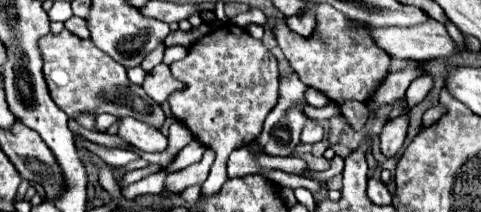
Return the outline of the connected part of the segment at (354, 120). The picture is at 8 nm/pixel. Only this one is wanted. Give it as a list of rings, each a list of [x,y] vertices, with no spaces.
[[[346,100],[346,102],[342,102],[342,104],[340,104],[340,112],[346,116],[348,124],[350,124],[354,130],[360,130],[360,128],[366,124],[368,116],[370,116],[368,106],[366,106],[364,102],[356,102],[356,100]]]

